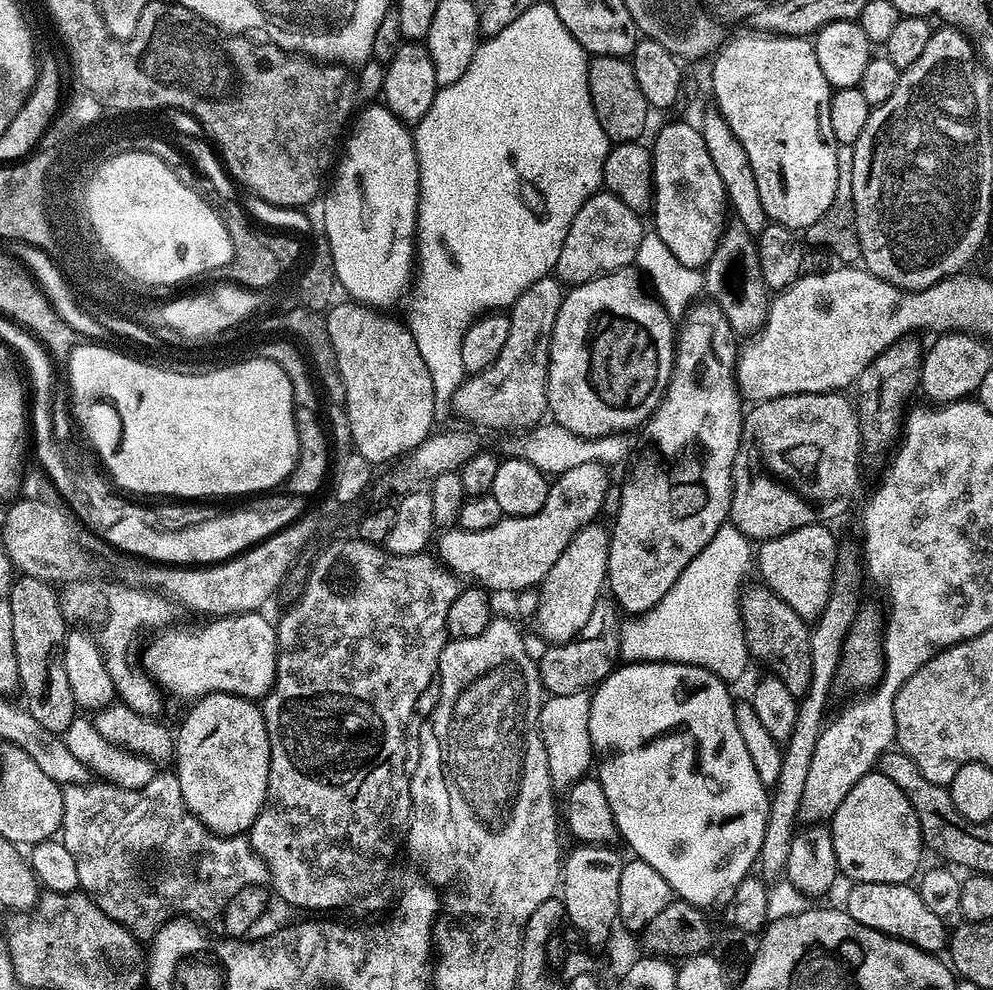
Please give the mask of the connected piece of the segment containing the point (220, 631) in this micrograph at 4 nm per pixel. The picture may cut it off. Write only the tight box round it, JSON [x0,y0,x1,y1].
[142,611,276,702]

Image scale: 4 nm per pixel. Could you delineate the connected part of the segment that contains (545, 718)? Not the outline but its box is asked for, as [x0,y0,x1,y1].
[540,692,594,789]

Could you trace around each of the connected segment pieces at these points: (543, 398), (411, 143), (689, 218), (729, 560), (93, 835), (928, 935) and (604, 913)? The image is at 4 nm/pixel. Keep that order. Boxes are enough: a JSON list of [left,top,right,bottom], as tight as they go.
[[451,275,565,428],[322,102,420,310],[650,124,726,269],[619,522,754,682],[60,770,269,938],[842,882,950,954],[559,844,625,949]]

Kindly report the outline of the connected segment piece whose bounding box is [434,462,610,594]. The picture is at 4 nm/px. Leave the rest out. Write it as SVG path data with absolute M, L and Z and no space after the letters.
M588 462L586 466L574 466L574 470L566 470L549 483L546 502L542 502L542 510L538 510L538 514L505 516L490 530L466 530L453 526L439 533L434 544L435 555L441 565L448 571L455 572L461 581L475 582L492 594L495 592L515 594L527 588L537 587L546 578L546 574L561 557L574 536L601 515L602 498L606 498L606 490L610 483L608 472L609 469L605 465L594 462Z

